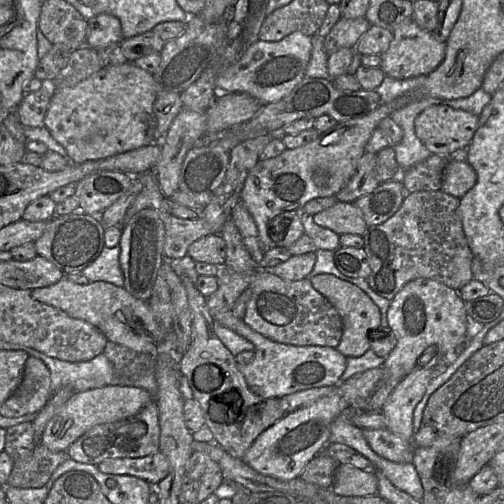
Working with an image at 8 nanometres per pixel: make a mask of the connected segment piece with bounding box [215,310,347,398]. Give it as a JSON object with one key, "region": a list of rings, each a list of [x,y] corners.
{"region":[[[232,310],[219,311],[215,321],[246,338],[254,345],[255,356],[245,365],[238,365],[248,386],[263,398],[282,398],[289,394],[322,386],[335,386],[347,367],[347,357],[334,347],[296,346],[273,341],[250,328]]]}

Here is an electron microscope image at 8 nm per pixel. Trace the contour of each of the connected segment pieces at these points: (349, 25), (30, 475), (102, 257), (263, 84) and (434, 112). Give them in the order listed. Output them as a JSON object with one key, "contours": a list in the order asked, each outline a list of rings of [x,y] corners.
{"contours":[[[[341,17],[324,37],[324,49],[328,56],[342,48],[354,49],[371,24],[366,17],[347,19]]],[[[23,422],[7,429],[4,451],[11,457],[13,468],[7,486],[41,488],[57,467],[69,458],[65,452],[53,452],[37,444],[33,422]]],[[[104,247],[99,256],[82,273],[90,282],[104,281],[123,287],[124,278],[119,264],[120,248]]],[[[299,31],[277,42],[258,40],[245,54],[221,72],[216,80],[217,93],[246,93],[262,104],[277,102],[288,95],[305,77],[312,52],[312,40]]],[[[437,104],[423,110],[415,118],[415,134],[432,153],[448,157],[453,151],[467,148],[479,125],[479,116],[448,105]]]]}

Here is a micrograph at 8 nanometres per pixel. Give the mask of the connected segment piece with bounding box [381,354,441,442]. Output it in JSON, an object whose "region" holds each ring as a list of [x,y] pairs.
{"region":[[[440,354],[434,355],[427,364],[414,368],[393,389],[381,409],[390,432],[412,442],[413,411],[434,378],[435,366],[437,371],[440,363]]]}

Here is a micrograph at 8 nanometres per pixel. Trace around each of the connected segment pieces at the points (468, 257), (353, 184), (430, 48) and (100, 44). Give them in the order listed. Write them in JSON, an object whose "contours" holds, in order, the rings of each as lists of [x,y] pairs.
{"contours":[[[[440,190],[407,193],[397,212],[385,222],[369,226],[363,235],[371,273],[367,278],[370,287],[380,296],[392,300],[409,281],[427,278],[441,282],[459,291],[474,279],[474,255],[465,237],[461,219],[457,215],[460,198]]],[[[365,152],[347,184],[335,195],[338,201],[354,203],[380,184],[376,173],[376,154]]],[[[412,19],[398,25],[393,31],[393,39],[381,57],[381,69],[385,75],[396,79],[406,79],[428,75],[444,59],[445,42],[437,40],[431,32],[421,29]]],[[[98,14],[87,20],[87,46],[99,50],[122,41],[121,24],[117,17],[110,14]]]]}

